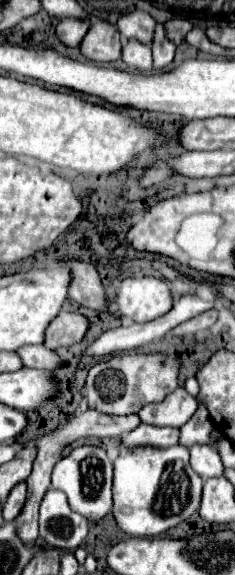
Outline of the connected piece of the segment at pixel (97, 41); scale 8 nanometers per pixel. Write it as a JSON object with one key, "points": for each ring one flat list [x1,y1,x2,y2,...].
{"points":[[98,20,90,26,80,44,82,54,92,62,114,62,120,58,120,32,106,20]]}

